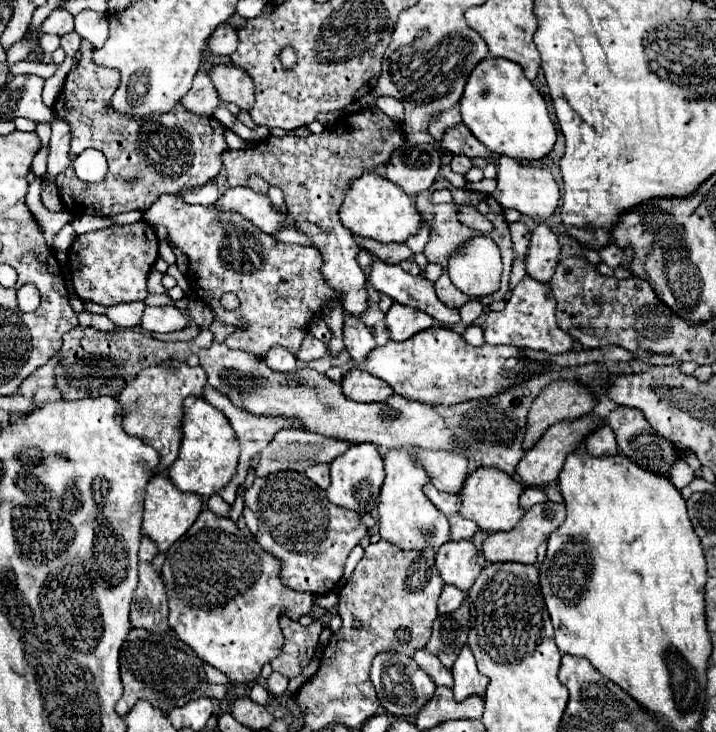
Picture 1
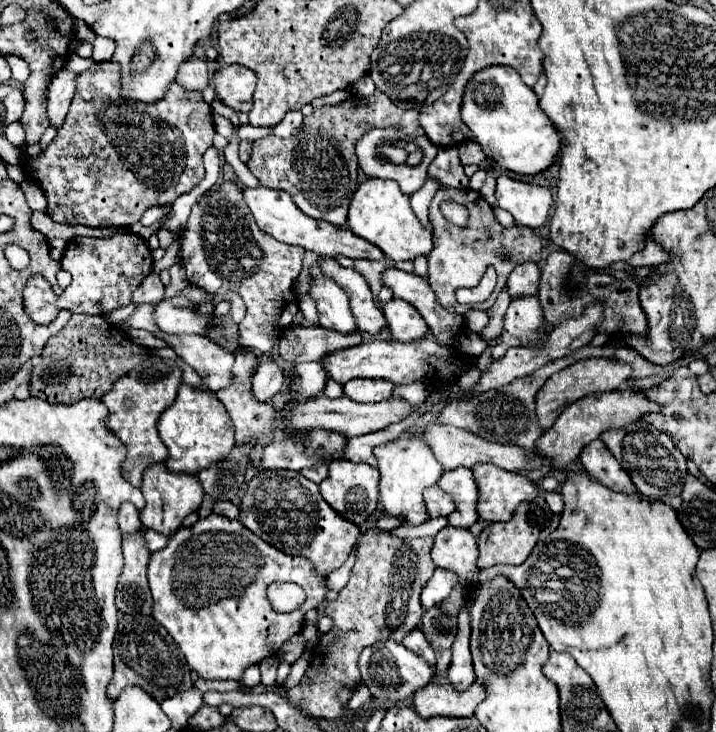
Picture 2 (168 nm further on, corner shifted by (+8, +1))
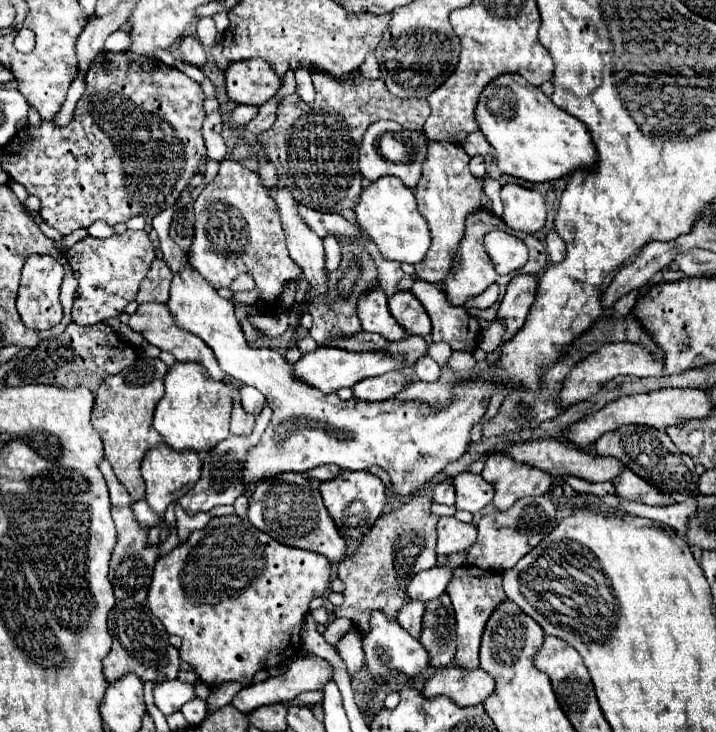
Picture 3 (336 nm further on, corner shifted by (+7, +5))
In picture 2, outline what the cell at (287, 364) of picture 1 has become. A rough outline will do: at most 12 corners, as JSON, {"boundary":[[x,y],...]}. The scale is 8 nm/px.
{"boundary":[[269,355],[253,375],[253,395],[269,401],[283,389],[285,373]]}

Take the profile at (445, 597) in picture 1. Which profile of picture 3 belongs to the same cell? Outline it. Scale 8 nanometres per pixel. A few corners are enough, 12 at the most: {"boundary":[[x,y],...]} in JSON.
{"boundary":[[454,553],[444,567],[420,571],[404,587],[416,601],[446,591],[452,567],[466,565],[466,553]]}

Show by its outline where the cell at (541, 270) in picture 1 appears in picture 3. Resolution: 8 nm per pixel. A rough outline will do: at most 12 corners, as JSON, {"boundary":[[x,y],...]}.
{"boundary":[[514,275],[500,301],[504,341],[522,329],[534,301],[534,275]]}

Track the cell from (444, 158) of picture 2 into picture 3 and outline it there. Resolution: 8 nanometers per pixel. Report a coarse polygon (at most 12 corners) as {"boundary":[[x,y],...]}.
{"boundary":[[426,141],[416,205],[432,245],[414,265],[442,283],[480,209],[482,179],[460,145]]}

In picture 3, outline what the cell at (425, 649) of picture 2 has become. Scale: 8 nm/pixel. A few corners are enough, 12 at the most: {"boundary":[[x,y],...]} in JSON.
{"boundary":[[410,599],[396,619],[412,637],[422,631],[424,603]]}

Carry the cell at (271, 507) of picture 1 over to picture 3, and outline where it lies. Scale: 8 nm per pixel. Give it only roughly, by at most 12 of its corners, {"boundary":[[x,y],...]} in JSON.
{"boundary":[[300,473],[258,483],[248,519],[284,545],[346,557],[346,541]]}

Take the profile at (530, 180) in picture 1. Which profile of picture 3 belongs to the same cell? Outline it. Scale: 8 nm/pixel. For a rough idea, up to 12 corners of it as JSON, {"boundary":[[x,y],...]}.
{"boundary":[[508,183],[502,221],[524,233],[546,223],[544,197]]}

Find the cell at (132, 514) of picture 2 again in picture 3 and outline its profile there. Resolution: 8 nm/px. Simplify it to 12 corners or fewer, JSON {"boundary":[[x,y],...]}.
{"boundary":[[102,459],[100,471],[108,483],[114,507],[130,505],[130,495],[116,479],[110,463]]}

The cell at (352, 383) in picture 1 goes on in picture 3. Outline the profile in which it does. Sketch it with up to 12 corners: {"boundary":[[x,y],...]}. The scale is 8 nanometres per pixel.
{"boundary":[[404,371],[370,377],[352,387],[362,401],[394,399],[408,385]]}

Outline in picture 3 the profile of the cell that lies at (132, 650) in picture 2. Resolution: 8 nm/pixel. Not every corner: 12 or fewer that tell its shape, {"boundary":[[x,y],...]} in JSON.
{"boundary":[[120,599],[108,615],[114,683],[176,679],[178,649],[146,603]]}

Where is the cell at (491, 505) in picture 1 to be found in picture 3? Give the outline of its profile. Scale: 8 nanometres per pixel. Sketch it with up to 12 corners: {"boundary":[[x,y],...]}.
{"boundary":[[488,455],[482,477],[494,485],[492,503],[506,511],[522,497],[546,495],[554,479]]}

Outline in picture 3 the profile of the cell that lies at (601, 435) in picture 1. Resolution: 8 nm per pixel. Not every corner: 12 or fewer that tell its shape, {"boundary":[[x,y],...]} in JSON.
{"boundary":[[626,469],[612,483],[624,499],[674,505],[646,479]]}

